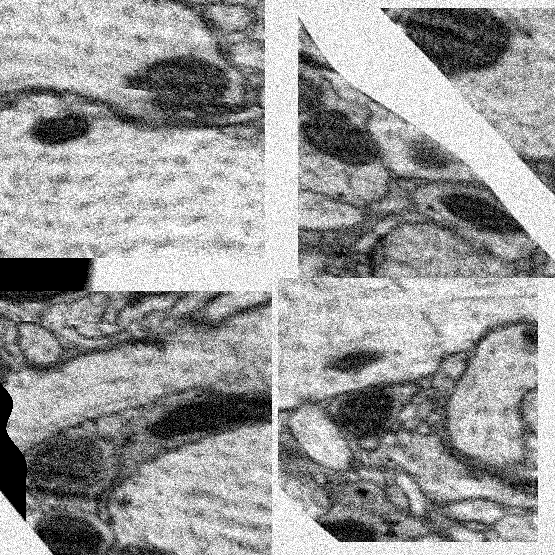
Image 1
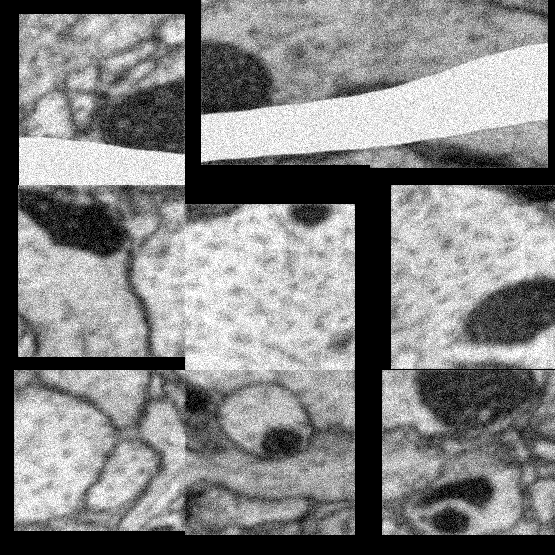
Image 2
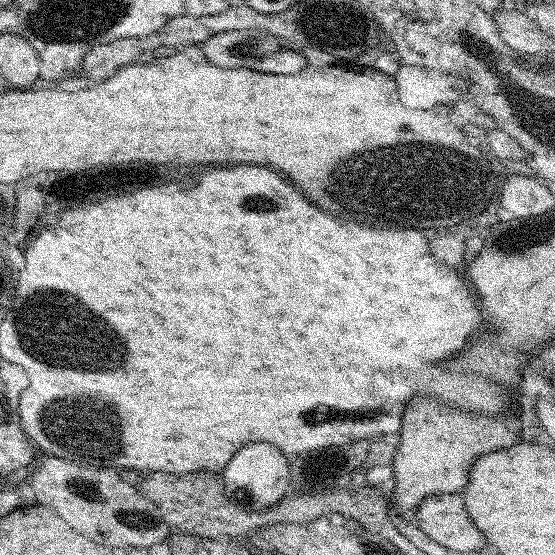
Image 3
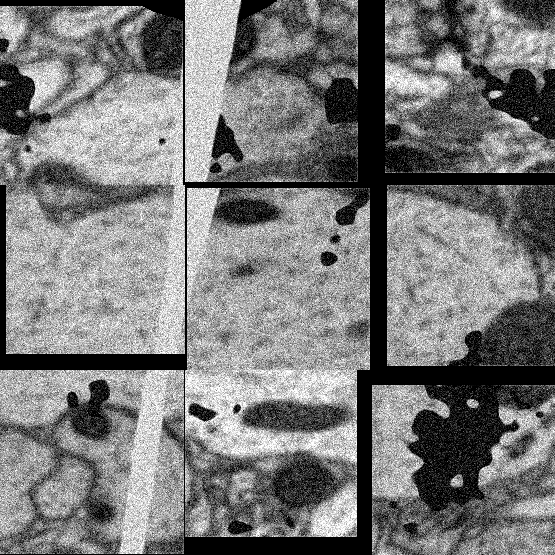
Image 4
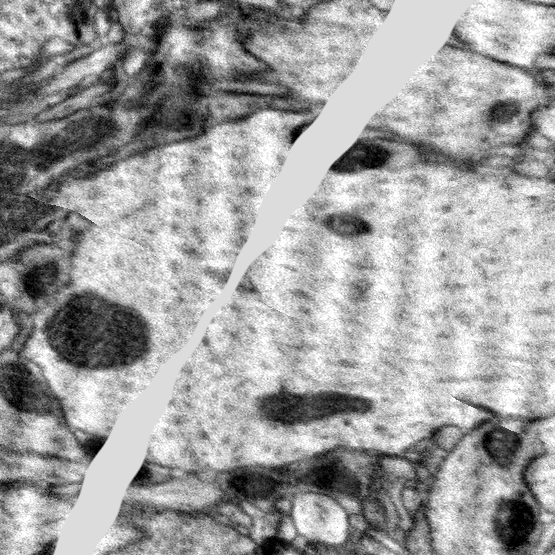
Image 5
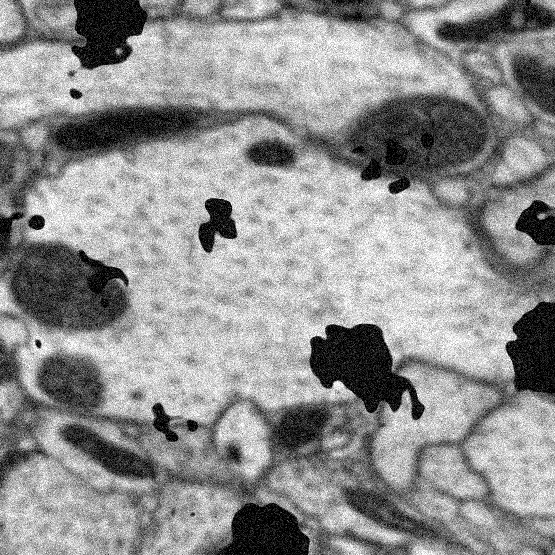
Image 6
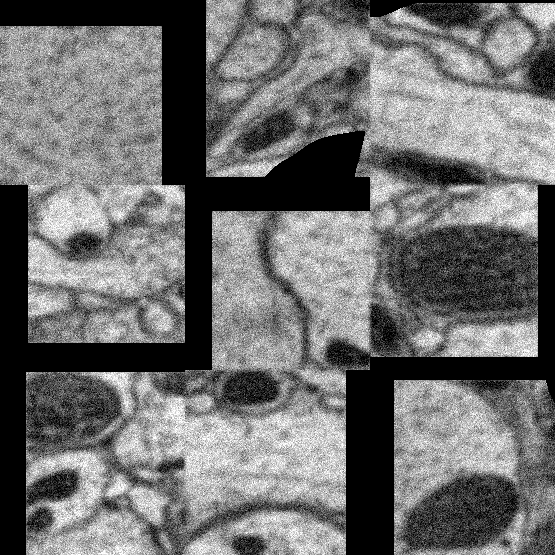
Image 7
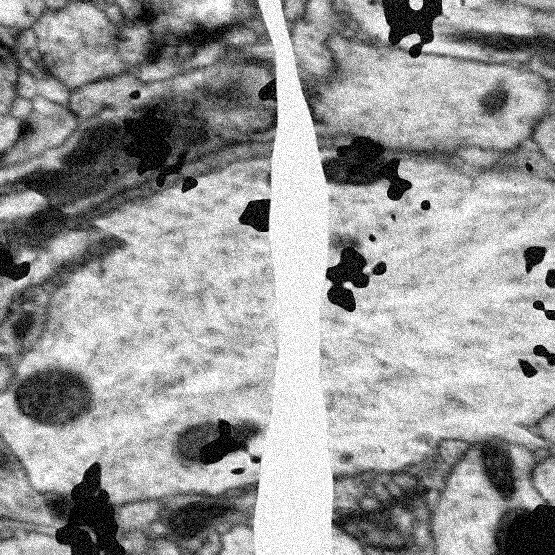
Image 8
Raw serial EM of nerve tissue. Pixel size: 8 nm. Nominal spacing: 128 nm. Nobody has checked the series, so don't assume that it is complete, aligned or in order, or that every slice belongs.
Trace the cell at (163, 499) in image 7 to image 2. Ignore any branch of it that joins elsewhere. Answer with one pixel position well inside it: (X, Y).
(545, 494)

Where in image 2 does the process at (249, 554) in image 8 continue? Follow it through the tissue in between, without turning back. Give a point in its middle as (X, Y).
(266, 420)

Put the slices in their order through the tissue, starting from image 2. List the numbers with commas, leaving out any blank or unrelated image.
2, 7, 3, 6, 1, 4, 5, 8

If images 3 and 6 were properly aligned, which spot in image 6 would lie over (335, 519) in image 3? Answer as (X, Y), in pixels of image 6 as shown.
(326, 468)

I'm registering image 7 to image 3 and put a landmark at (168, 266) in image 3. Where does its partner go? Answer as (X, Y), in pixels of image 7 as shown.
(131, 85)

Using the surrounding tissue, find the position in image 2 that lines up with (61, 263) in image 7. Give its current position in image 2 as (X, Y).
(256, 470)

